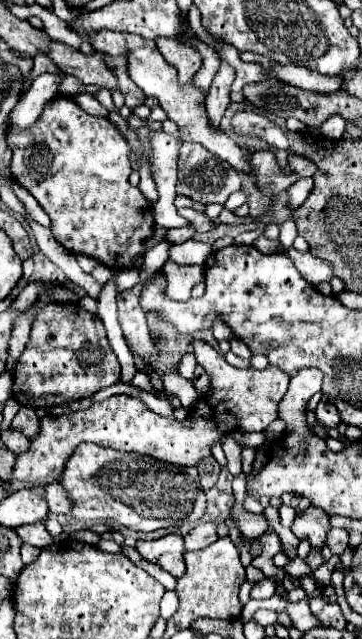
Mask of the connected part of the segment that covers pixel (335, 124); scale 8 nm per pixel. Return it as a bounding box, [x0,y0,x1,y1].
[321,116,345,140]

